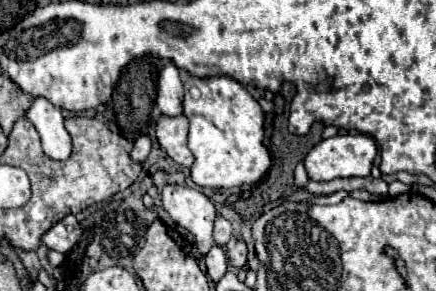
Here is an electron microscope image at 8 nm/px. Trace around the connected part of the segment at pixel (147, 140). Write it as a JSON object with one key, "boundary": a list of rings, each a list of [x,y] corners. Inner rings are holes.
{"boundary":[[[147,134],[139,136],[137,142],[135,142],[135,146],[133,146],[133,150],[131,150],[131,158],[133,158],[133,160],[139,160],[139,162],[145,162],[145,158],[147,158],[149,152],[151,152],[151,146],[153,146],[151,136],[147,136]]]}

